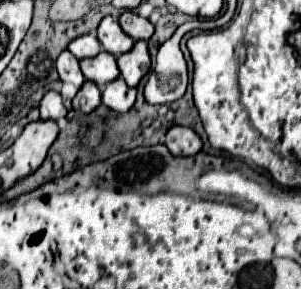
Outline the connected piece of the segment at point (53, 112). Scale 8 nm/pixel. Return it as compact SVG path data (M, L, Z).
M48 91L46 95L44 95L44 99L42 99L42 103L40 103L40 117L42 119L50 119L50 121L60 121L60 119L64 119L68 115L68 111L66 111L66 107L64 107L64 103L62 103L62 97L60 97L60 93L56 93L56 91Z

